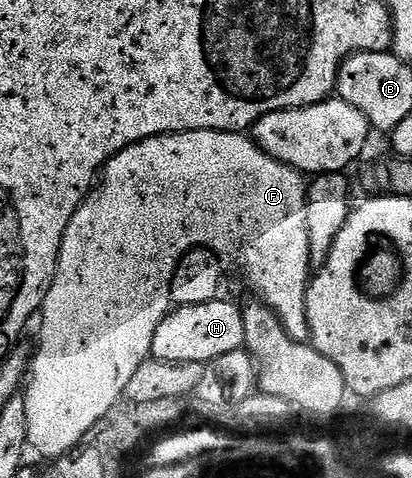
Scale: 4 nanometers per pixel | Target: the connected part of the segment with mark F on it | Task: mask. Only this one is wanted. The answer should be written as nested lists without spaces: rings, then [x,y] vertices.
[[[184,130],[180,134],[159,134],[153,138],[135,142],[133,146],[128,146],[122,152],[115,154],[108,165],[104,167],[102,177],[95,183],[91,195],[85,198],[84,203],[78,208],[78,212],[74,212],[74,216],[66,228],[56,265],[56,275],[38,315],[40,343],[37,344],[36,350],[34,346],[34,353],[30,358],[30,377],[26,382],[26,395],[23,397],[29,447],[33,451],[36,449],[44,458],[57,460],[77,449],[84,442],[83,438],[88,433],[91,435],[121,405],[126,392],[126,384],[130,384],[134,372],[138,372],[140,365],[148,361],[151,355],[154,332],[158,332],[158,324],[162,324],[162,320],[173,309],[172,281],[174,280],[174,272],[178,268],[182,256],[186,256],[186,252],[191,250],[201,248],[213,250],[225,263],[231,264],[233,262],[244,273],[245,284],[256,293],[253,295],[280,317],[280,322],[286,328],[288,335],[295,342],[308,342],[312,333],[306,316],[306,300],[304,298],[308,295],[310,271],[313,269],[312,253],[314,253],[314,247],[310,240],[310,228],[306,226],[308,188],[309,183],[301,171],[271,158],[244,132]]]

